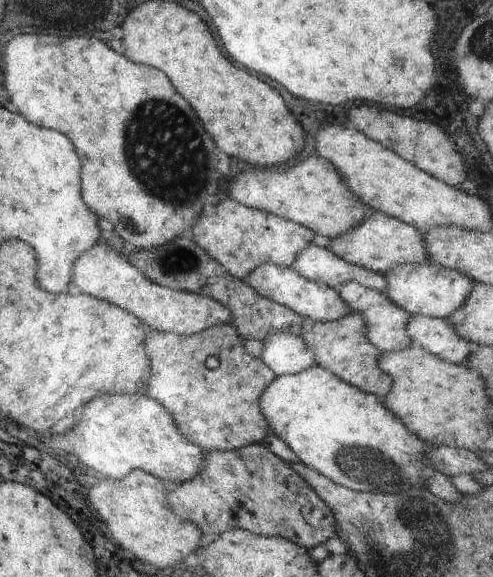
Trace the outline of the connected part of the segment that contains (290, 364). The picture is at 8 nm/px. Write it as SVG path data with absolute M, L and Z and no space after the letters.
M272 331L262 340L261 360L274 375L299 374L315 364L313 350L306 346L300 336Z

